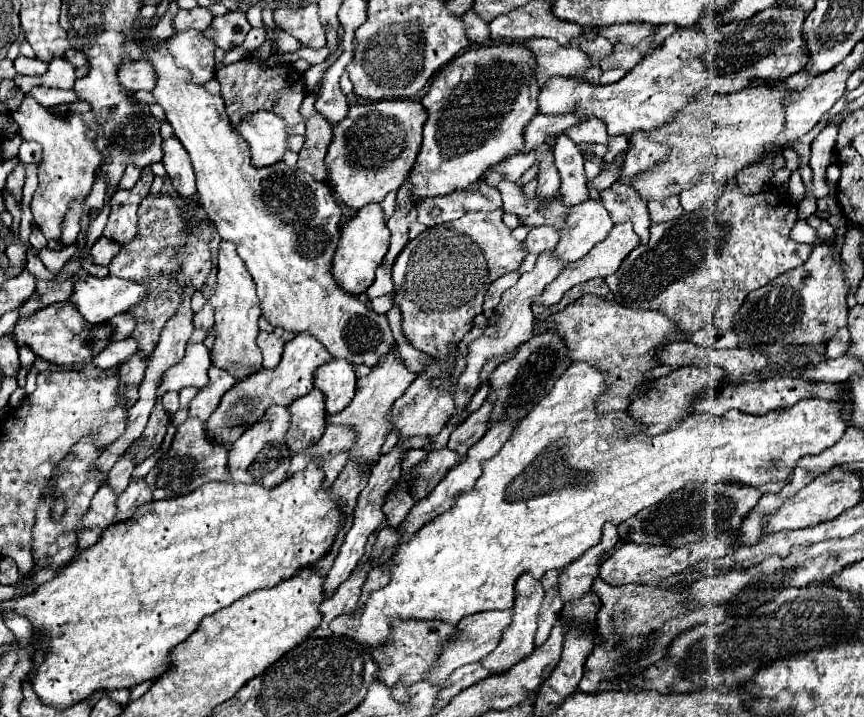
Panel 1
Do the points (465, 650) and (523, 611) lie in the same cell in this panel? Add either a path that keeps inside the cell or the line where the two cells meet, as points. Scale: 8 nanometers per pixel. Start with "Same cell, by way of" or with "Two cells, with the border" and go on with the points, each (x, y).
Two cells, with the border (480, 662), (499, 645), (502, 633), (511, 625), (513, 610)

